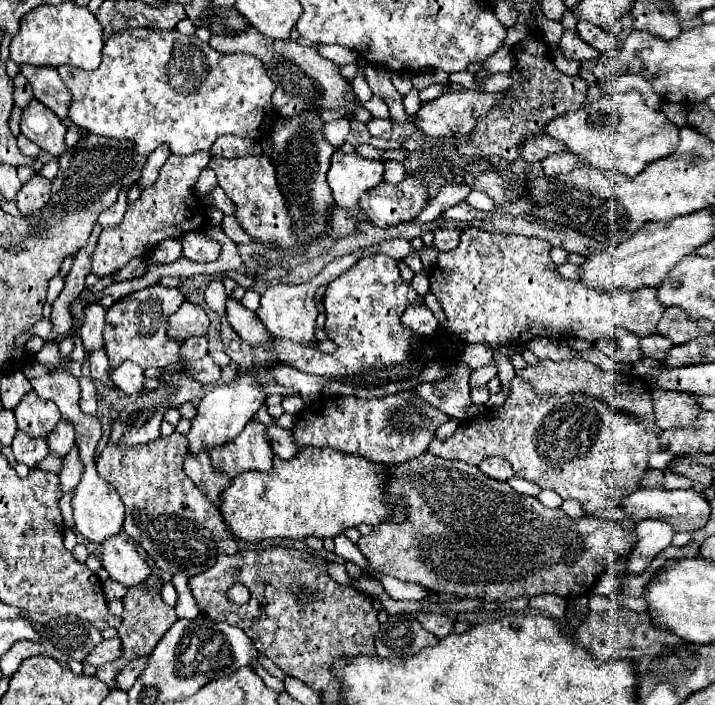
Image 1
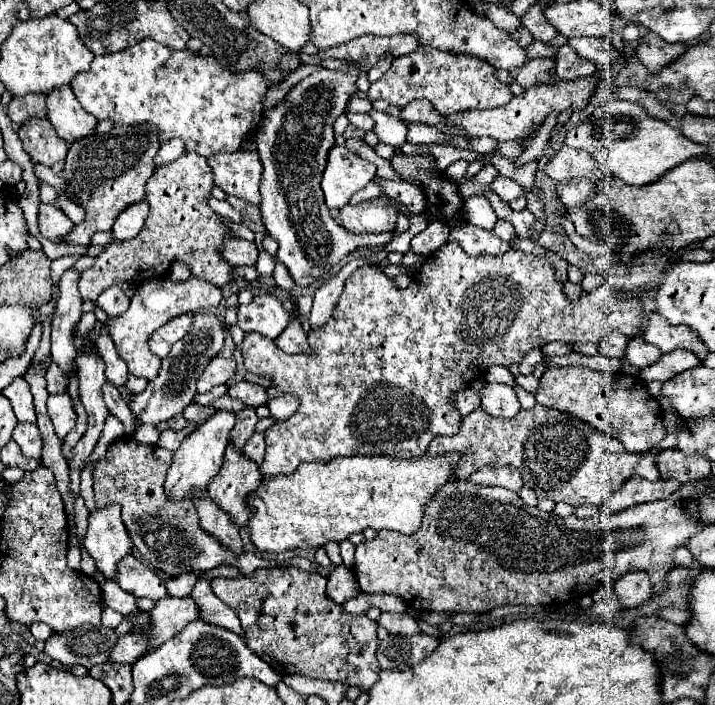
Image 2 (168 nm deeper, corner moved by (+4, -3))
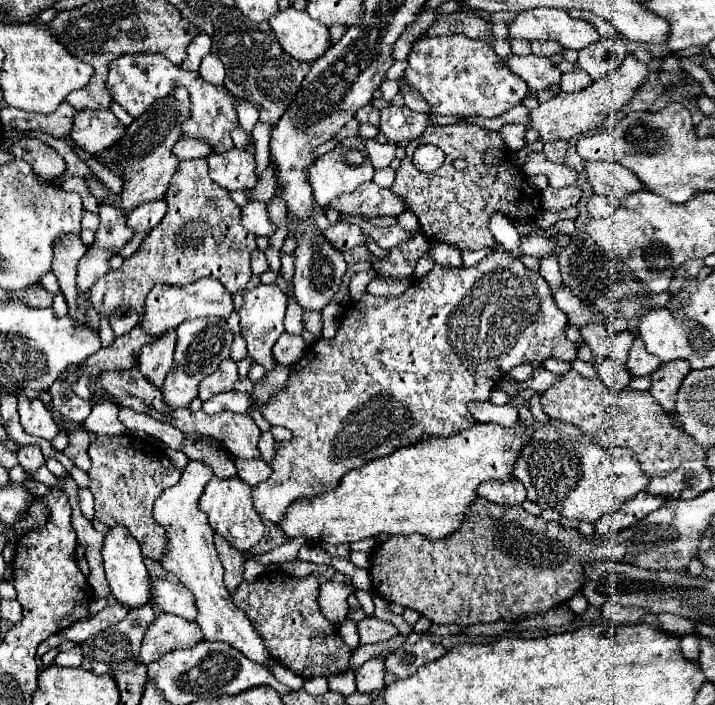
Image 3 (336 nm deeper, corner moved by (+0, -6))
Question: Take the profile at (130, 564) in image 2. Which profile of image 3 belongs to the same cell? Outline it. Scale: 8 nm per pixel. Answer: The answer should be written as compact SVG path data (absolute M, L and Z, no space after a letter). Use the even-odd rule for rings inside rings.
M152 578L150 584L152 584L152 596L164 612L186 618L188 622L196 620L198 614L196 598L192 592L188 592L184 584L170 582L164 578Z

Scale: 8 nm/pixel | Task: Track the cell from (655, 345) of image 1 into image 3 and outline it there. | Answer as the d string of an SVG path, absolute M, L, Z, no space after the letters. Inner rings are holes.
M634 338L632 342L632 348L628 352L628 362L626 362L626 370L630 372L632 378L638 378L638 376L650 376L654 370L660 368L660 358L648 354L644 350L644 344L640 342L640 338Z

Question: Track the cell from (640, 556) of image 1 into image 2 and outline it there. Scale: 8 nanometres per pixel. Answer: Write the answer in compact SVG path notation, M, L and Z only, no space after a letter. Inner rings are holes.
M628 571L616 581L616 595L622 607L638 607L650 599L652 583L646 571Z

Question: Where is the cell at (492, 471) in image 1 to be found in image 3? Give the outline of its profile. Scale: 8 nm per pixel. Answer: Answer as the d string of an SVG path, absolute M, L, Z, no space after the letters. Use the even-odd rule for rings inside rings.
M518 480L508 482L484 482L478 488L478 494L486 500L492 500L502 506L516 506L526 500L526 490Z

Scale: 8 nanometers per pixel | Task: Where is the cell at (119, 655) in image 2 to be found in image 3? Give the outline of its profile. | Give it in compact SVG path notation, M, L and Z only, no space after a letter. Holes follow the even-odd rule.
M160 614L148 628L148 634L144 636L142 650L140 650L140 662L148 664L156 658L162 658L170 650L180 648L192 648L196 642L202 642L202 630L200 626L194 626L194 622L186 622L180 616L174 614Z

